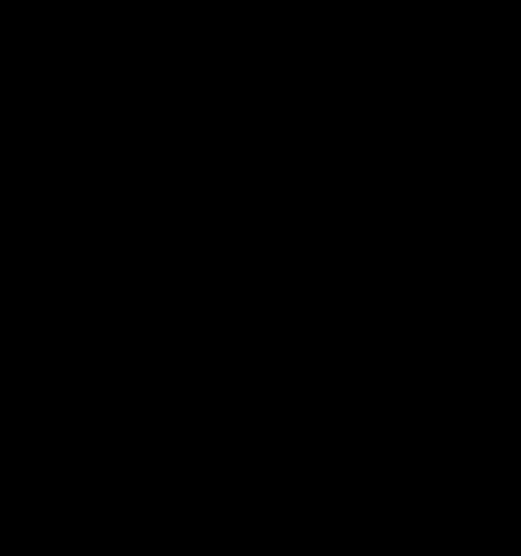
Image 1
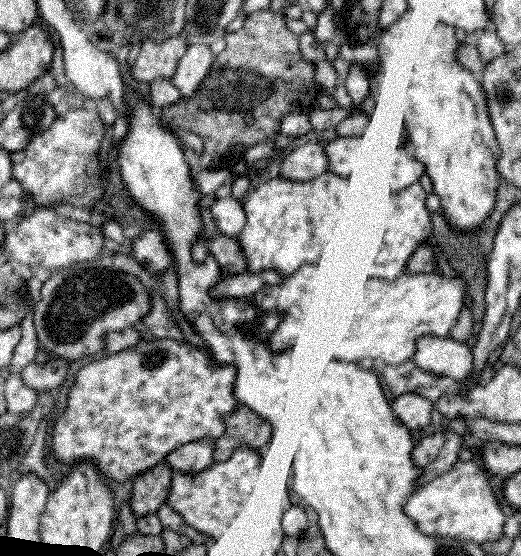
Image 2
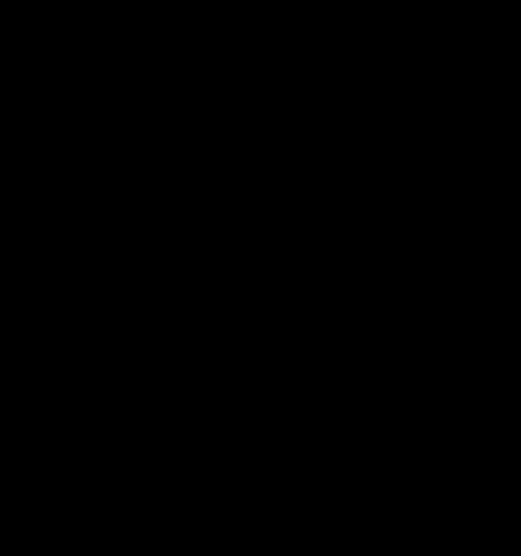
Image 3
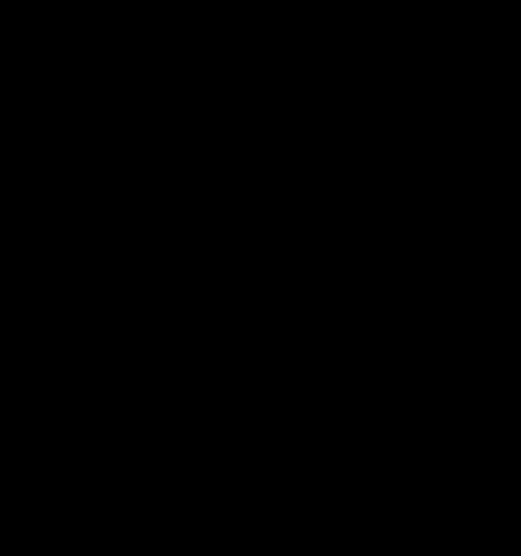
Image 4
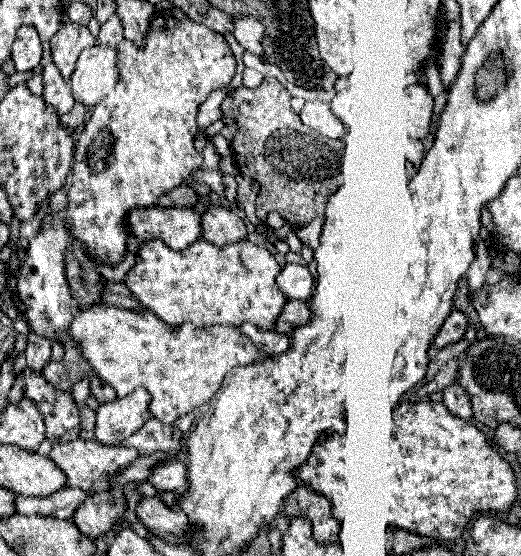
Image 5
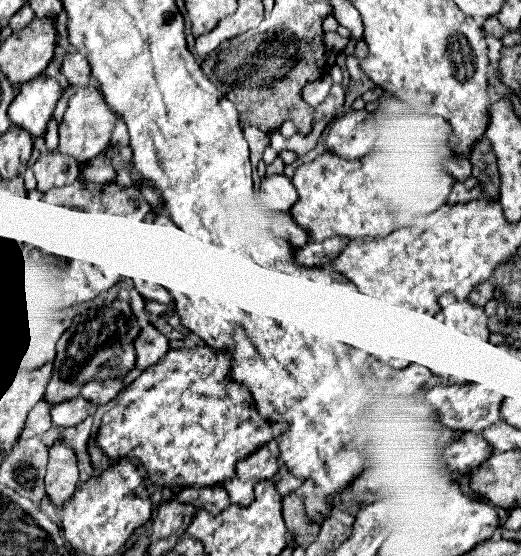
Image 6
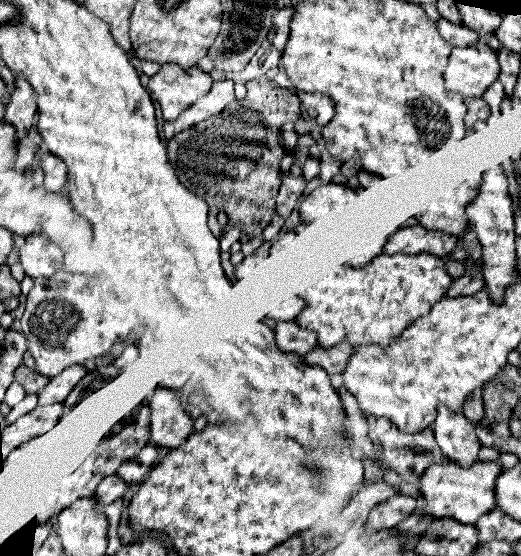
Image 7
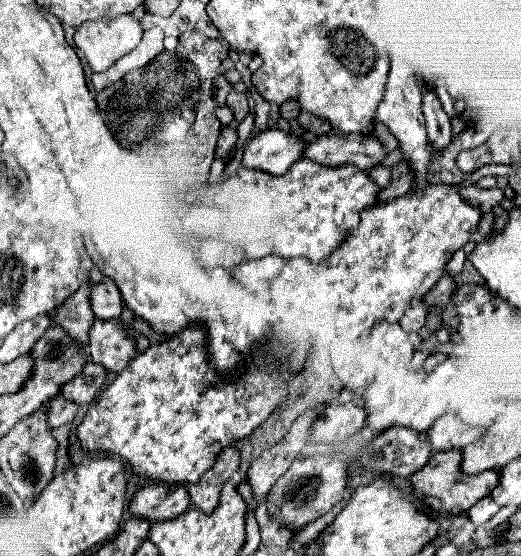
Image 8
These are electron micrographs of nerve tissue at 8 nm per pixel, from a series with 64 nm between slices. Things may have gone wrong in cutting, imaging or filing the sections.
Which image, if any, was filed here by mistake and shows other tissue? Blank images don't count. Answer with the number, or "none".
none

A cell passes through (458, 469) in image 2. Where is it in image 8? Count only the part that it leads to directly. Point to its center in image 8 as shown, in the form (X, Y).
(381, 530)

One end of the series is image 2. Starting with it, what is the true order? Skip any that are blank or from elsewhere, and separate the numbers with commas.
2, 5, 6, 7, 8

